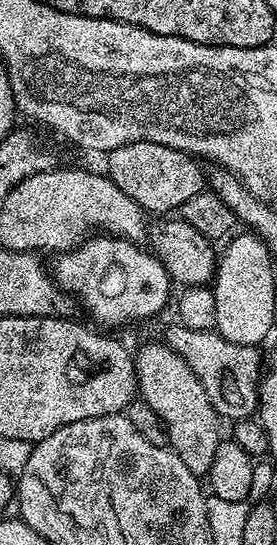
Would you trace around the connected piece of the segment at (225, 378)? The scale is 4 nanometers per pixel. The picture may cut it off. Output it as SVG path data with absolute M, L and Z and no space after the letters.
M178 324L165 337L165 344L193 368L197 380L201 380L201 388L205 388L205 396L219 413L220 419L238 420L252 417L259 409L259 383L261 381L261 362L255 346L242 346L230 343L215 330L197 332Z

